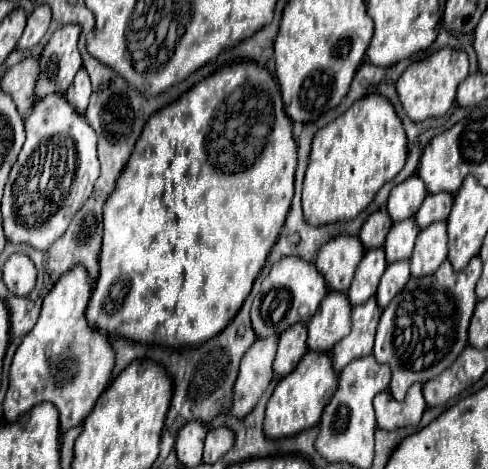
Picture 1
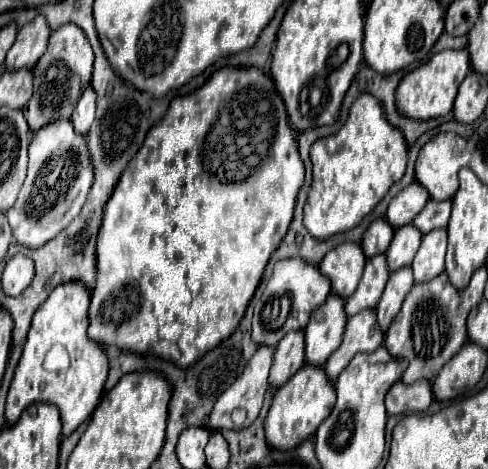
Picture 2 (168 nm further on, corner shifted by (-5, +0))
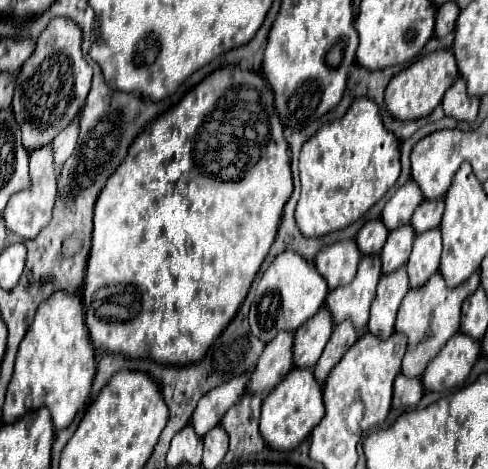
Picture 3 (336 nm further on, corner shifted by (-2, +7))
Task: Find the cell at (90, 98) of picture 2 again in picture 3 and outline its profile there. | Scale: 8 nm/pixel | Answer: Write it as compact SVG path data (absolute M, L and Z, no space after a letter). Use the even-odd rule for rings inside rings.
M75 117L75 121L71 121L71 125L65 131L61 131L51 143L55 167L61 167L67 161L67 157L73 153L77 135L79 135L79 117Z

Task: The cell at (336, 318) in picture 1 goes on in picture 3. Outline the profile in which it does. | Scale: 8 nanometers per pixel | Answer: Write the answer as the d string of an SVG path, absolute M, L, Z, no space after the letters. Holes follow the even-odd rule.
M319 309L319 313L315 313L315 317L305 321L295 331L295 339L293 339L295 367L313 369L331 337L331 331L333 331L333 321L331 321L331 313L327 313L327 309Z

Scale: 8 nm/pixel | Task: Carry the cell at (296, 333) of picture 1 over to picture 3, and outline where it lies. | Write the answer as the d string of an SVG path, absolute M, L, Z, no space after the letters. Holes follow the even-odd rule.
M279 331L273 341L269 341L263 353L257 359L257 365L247 381L247 393L263 393L273 391L283 377L293 369L291 361L291 333Z

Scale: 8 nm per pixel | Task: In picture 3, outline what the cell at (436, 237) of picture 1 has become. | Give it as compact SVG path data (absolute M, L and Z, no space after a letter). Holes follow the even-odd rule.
M429 229L423 235L415 237L413 251L409 257L407 273L409 287L417 289L429 281L429 277L439 269L441 259L441 233L439 229Z

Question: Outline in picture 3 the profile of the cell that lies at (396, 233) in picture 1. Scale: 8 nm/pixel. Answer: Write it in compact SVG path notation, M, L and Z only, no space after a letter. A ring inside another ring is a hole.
M401 225L399 229L389 233L387 243L383 245L383 251L381 251L383 273L391 273L407 263L411 255L413 239L415 239L415 231L411 229L411 225Z

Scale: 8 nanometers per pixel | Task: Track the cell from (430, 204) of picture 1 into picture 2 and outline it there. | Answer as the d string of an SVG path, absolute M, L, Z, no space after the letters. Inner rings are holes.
M430 200L426 204L426 208L414 218L414 226L424 234L428 234L434 228L446 228L446 224L450 220L450 210L452 210L450 200L444 200L444 202Z

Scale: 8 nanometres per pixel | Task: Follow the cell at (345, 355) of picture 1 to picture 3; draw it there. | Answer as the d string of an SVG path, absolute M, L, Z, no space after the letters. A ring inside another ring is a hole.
M343 321L343 323L339 323L339 325L335 327L335 331L333 331L333 335L331 335L331 339L329 339L323 355L321 355L321 359L317 361L317 365L315 365L315 369L313 369L315 379L317 379L321 385L323 385L323 381L327 379L327 375L331 373L331 369L341 361L343 353L345 353L355 341L357 341L357 333L355 333L355 329L351 329L351 323L349 323L349 321Z

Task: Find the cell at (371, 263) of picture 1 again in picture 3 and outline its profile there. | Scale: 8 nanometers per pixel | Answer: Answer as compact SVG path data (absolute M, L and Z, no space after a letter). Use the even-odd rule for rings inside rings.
M363 257L355 279L349 285L329 291L325 307L329 309L335 325L349 319L355 331L363 335L363 331L367 329L369 305L375 299L375 287L379 283L379 277L381 277L381 259Z

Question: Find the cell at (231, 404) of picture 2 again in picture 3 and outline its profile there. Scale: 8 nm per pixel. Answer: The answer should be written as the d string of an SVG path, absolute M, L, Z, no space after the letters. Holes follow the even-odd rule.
M251 371L243 373L243 377L233 377L231 381L219 385L217 389L207 391L199 399L195 413L191 417L191 427L195 429L195 433L199 437L203 437L207 431L211 431L215 425L219 425L223 415L227 413L227 409L231 405L235 405L235 401L239 401L239 397L245 393L249 375L251 375Z

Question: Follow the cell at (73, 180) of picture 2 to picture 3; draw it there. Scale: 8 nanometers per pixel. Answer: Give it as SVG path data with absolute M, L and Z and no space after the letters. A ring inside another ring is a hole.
M49 145L29 153L31 187L21 191L21 193L17 193L7 203L7 209L3 211L3 219L7 223L7 229L11 229L15 235L19 235L23 239L37 237L37 233L43 229L43 225L47 225L47 221L51 219L51 209L53 209L53 203L55 203L55 197L57 197L57 189L55 189L57 175L59 175L59 169L55 169L55 165L53 165L53 157L51 157L51 147Z

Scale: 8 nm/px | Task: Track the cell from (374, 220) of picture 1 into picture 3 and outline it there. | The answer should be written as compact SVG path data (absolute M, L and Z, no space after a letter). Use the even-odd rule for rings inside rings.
M373 219L361 227L361 231L355 237L355 243L363 255L377 255L383 249L387 235L389 231L381 223L381 219Z

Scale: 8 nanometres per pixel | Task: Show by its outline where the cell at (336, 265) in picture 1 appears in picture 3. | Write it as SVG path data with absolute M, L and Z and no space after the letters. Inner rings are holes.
M337 241L317 253L315 267L325 277L329 289L335 289L353 281L359 259L361 253L355 249L355 241Z

